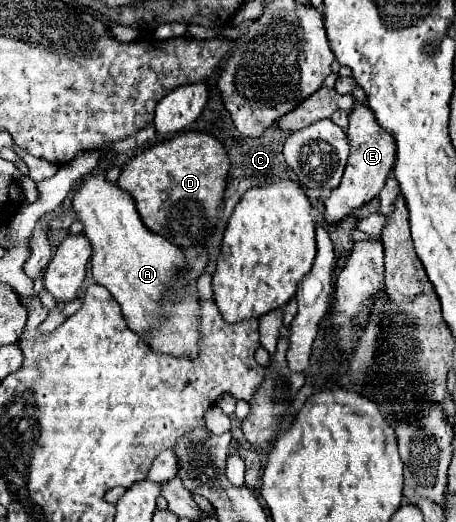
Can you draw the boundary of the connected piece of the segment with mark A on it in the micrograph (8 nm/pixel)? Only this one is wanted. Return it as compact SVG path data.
M95 171L81 181L73 193L71 209L83 225L83 235L91 243L91 275L117 299L127 325L135 333L145 335L155 351L185 357L197 355L197 311L201 303L197 287L185 287L177 299L167 299L163 307L165 289L177 285L175 271L185 267L183 251L143 225L133 197L117 187L117 183L111 183L105 171Z

